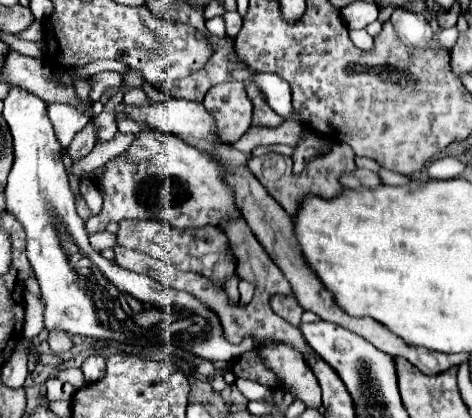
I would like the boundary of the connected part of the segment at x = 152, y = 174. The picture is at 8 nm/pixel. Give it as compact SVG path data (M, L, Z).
M140 130L132 146L102 166L102 180L96 184L102 190L104 206L100 214L86 220L86 232L104 232L110 222L120 220L164 220L174 228L202 228L206 224L218 226L222 220L232 218L238 208L230 188L226 188L216 162L184 144L174 134L156 130Z

